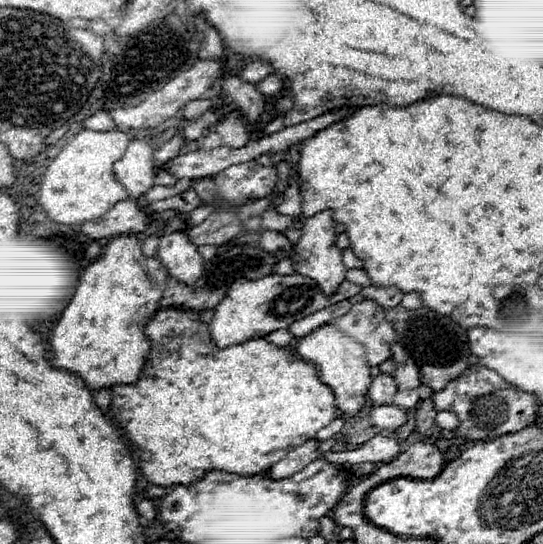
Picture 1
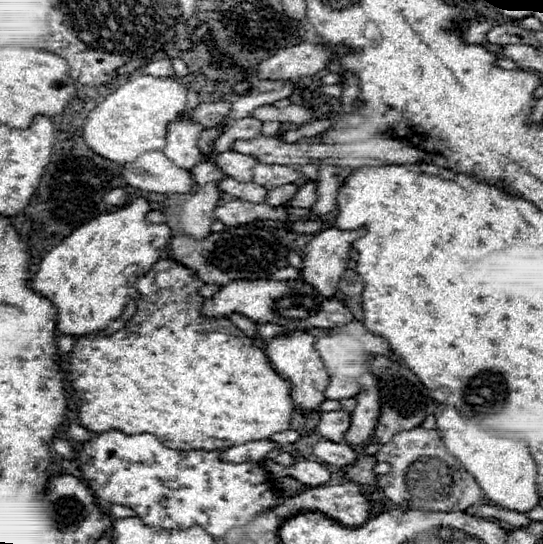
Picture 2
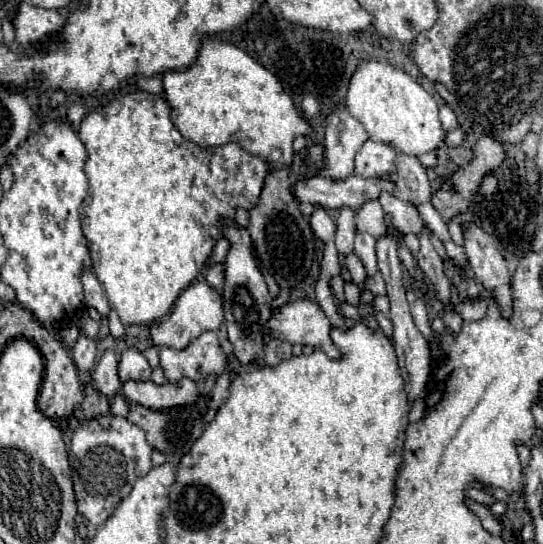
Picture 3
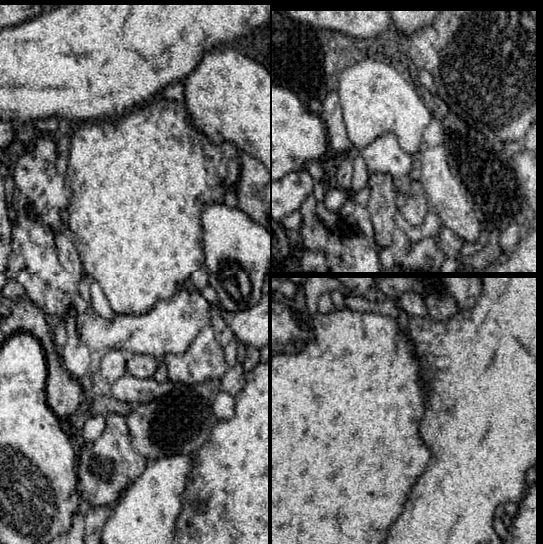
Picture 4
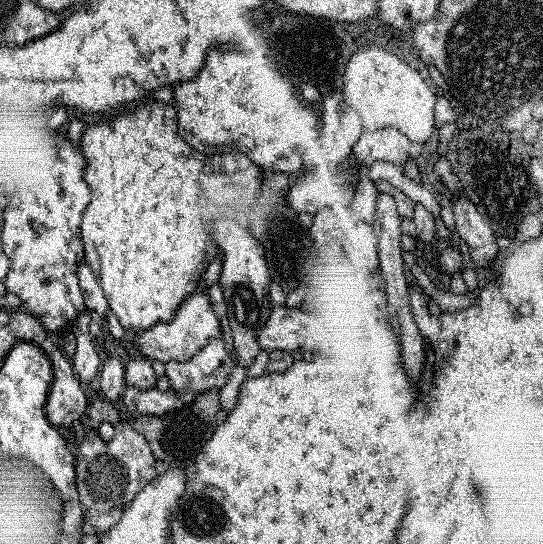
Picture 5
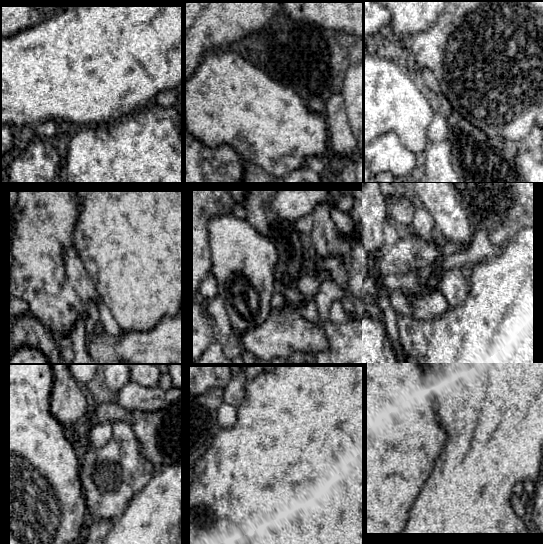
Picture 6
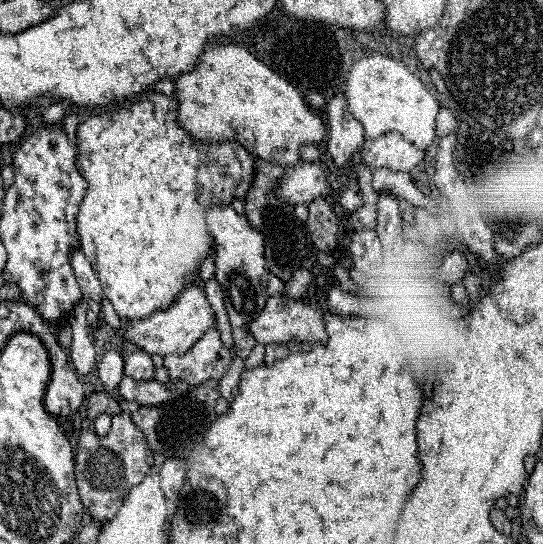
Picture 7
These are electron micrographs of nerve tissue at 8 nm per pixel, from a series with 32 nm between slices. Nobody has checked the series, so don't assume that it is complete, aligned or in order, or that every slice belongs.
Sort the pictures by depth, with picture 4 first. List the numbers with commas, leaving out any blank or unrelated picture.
4, 6, 1, 7, 5, 2, 3

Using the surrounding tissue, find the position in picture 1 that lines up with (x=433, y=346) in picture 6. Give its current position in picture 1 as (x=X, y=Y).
(x=315, y=85)

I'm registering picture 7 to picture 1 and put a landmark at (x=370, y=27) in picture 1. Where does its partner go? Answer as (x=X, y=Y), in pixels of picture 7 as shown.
(x=501, y=403)

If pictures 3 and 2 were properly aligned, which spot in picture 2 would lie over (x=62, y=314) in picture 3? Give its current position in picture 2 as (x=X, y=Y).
(x=268, y=486)

